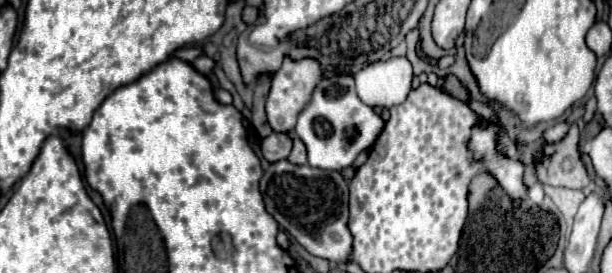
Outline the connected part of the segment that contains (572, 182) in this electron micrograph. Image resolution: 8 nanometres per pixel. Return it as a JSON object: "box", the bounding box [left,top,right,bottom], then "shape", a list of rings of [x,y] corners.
{"box":[537,124,591,188],"shape":[[[573,124],[561,142],[545,144],[537,156],[537,178],[541,184],[565,188],[585,188],[591,184],[577,150],[577,142],[579,128]]]}

